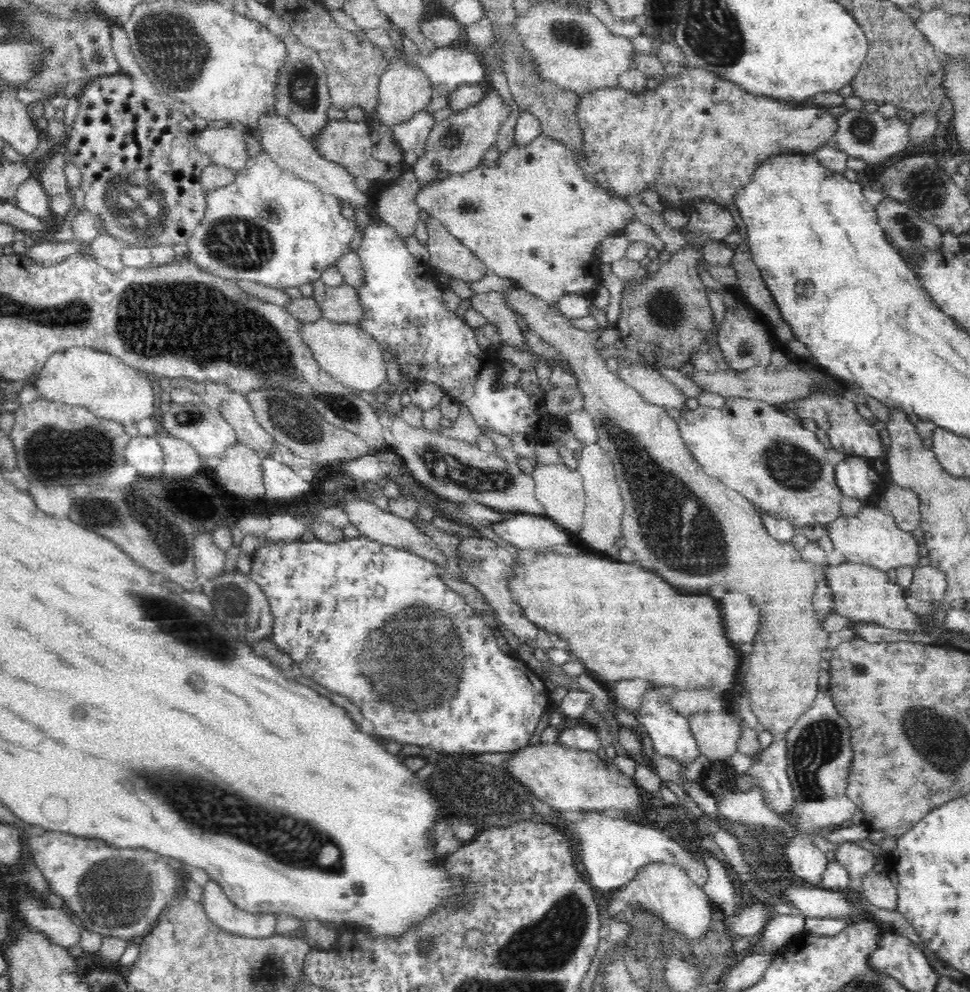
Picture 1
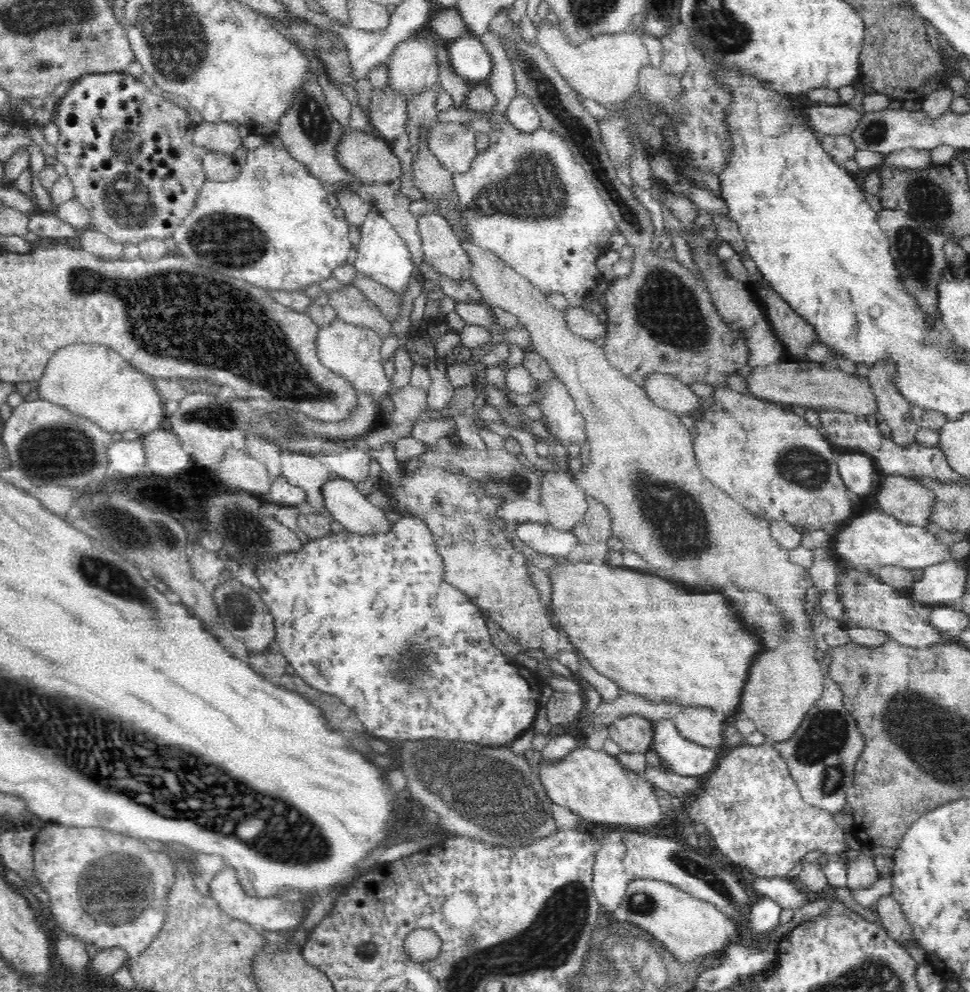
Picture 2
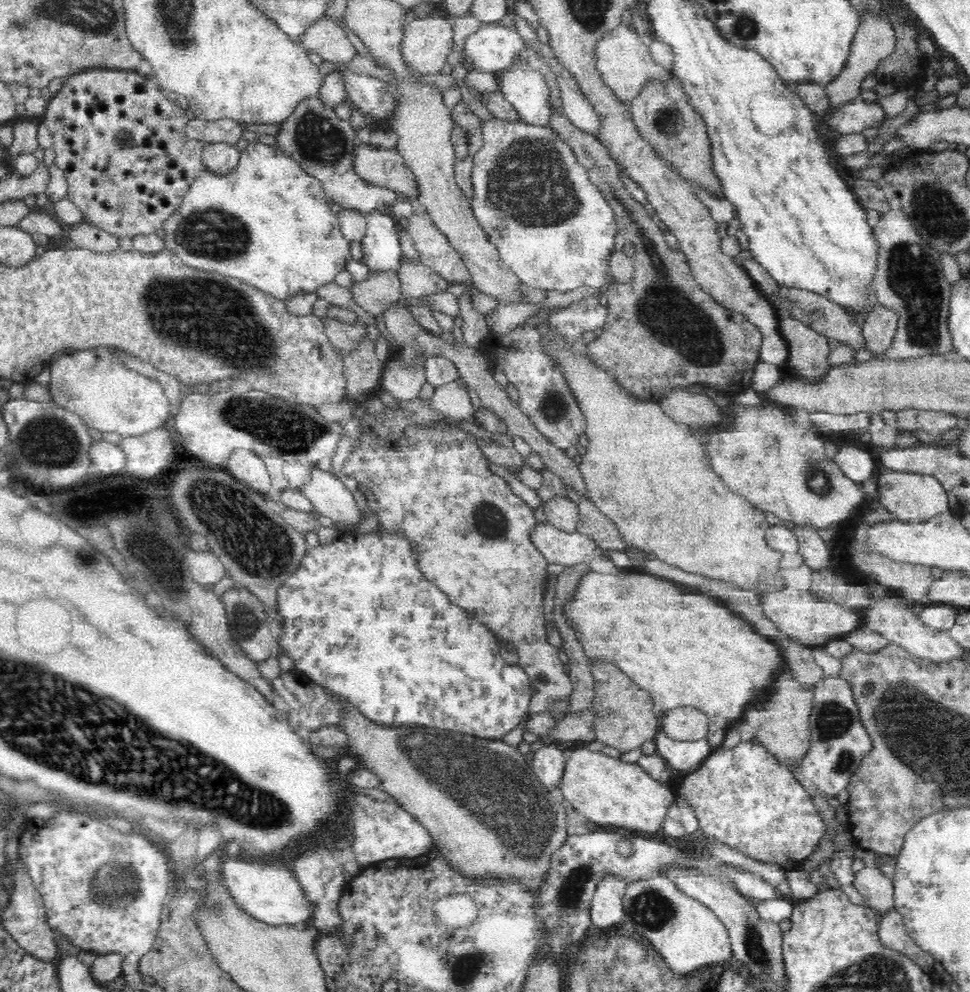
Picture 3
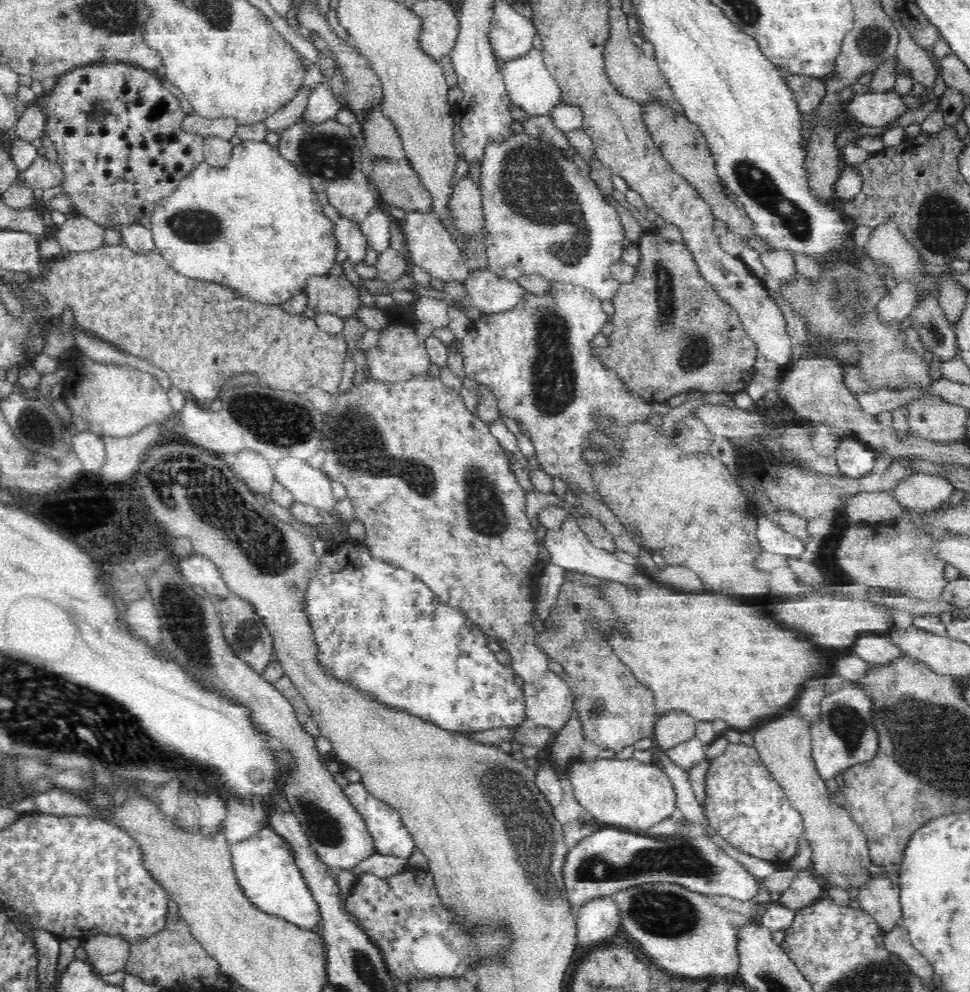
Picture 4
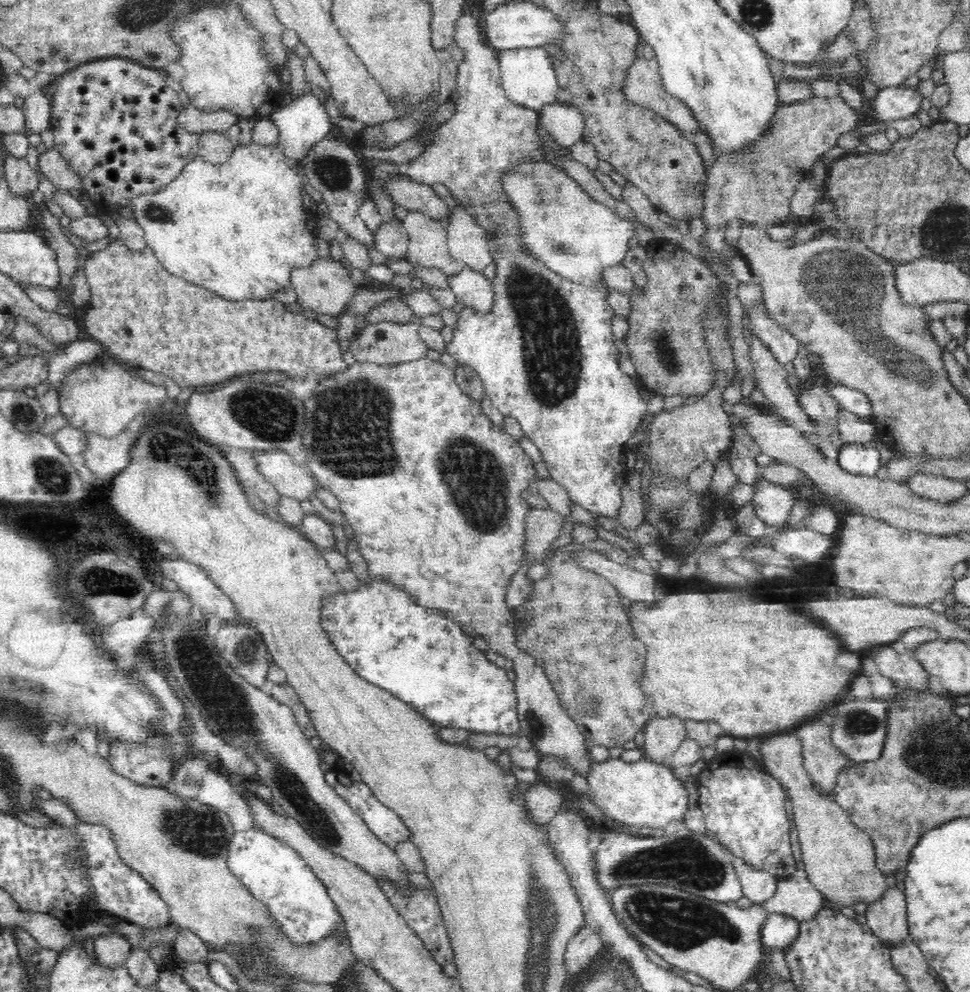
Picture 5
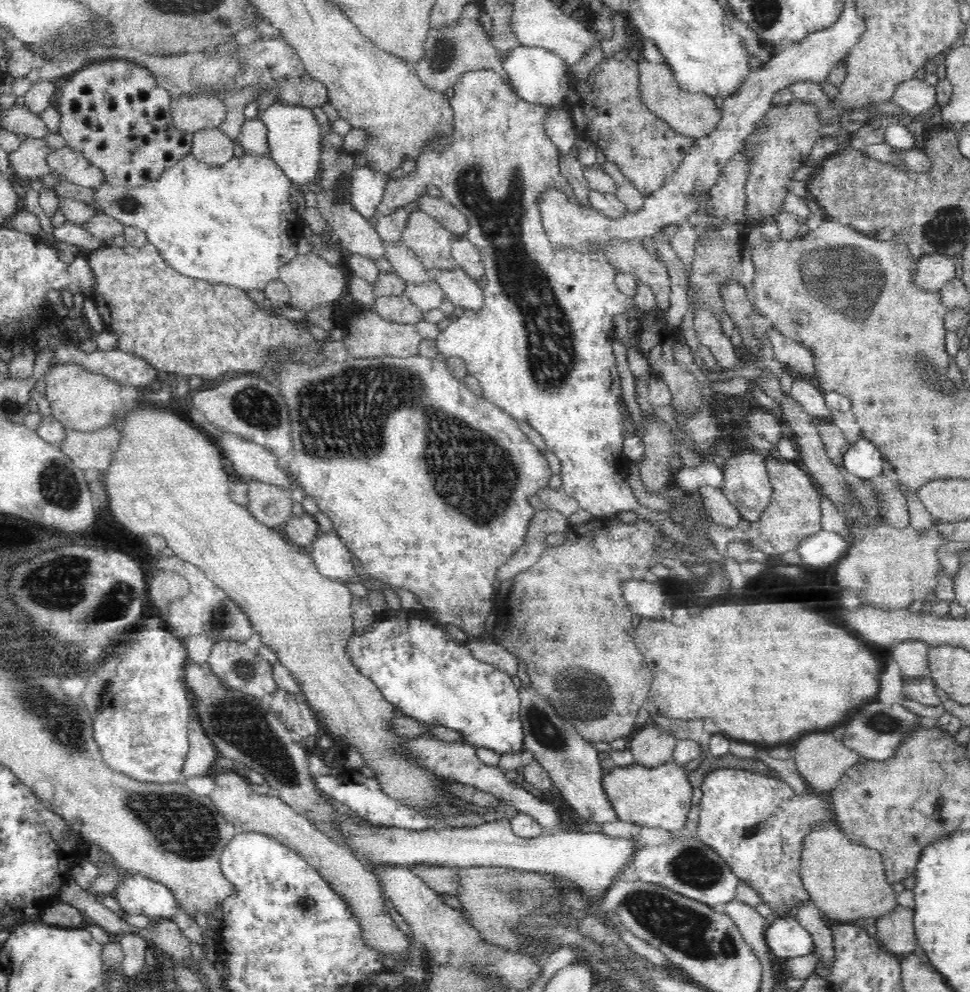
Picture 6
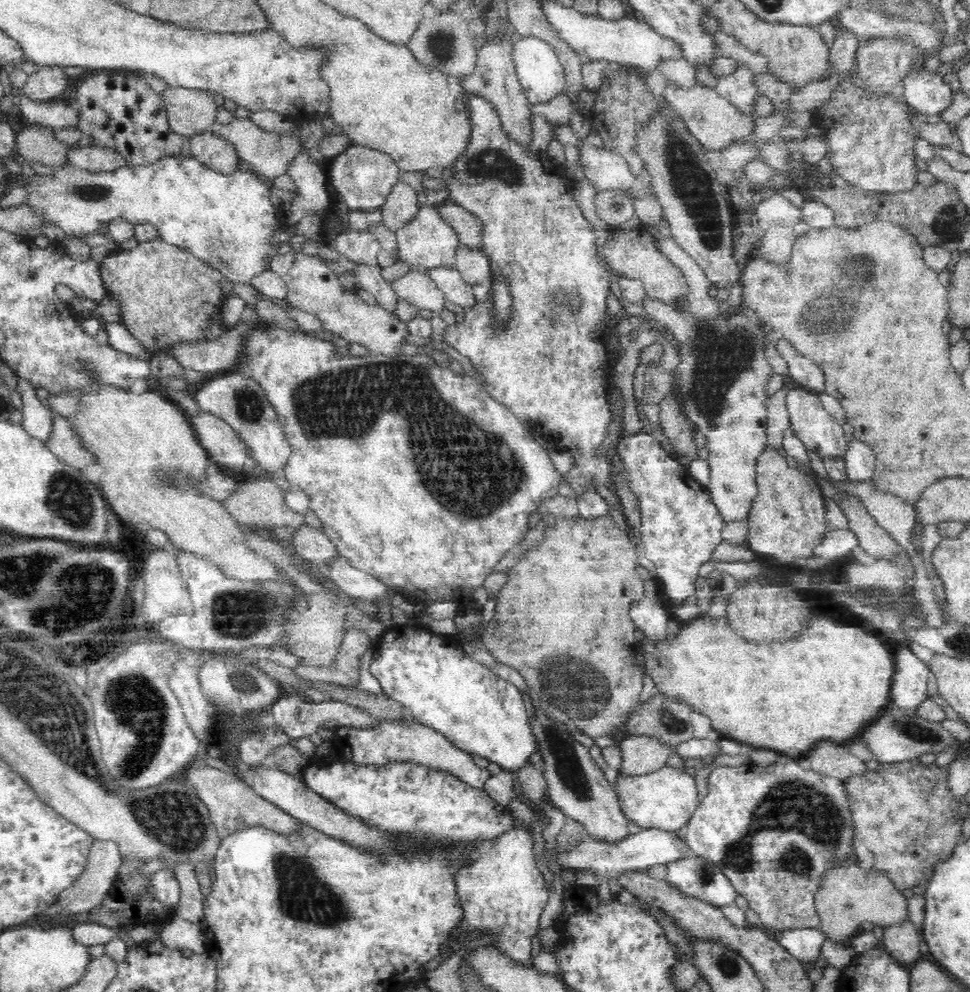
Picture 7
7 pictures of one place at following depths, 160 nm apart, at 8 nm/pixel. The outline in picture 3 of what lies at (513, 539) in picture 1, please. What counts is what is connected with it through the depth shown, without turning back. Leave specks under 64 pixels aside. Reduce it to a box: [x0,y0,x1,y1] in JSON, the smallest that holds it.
[530,522,605,568]

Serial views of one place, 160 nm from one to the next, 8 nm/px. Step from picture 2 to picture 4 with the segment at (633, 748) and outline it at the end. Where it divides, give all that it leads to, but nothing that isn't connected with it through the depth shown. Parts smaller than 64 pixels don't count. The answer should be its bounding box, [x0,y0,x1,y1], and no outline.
[537,581,660,753]

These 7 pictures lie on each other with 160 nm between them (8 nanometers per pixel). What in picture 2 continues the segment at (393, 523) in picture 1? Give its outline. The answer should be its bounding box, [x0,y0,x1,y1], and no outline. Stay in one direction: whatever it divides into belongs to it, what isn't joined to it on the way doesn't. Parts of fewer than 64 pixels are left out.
[323,478,395,535]

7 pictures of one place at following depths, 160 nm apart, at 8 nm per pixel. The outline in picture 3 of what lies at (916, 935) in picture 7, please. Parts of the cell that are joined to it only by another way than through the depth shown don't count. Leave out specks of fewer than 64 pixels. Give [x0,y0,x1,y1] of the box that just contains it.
[853,866,895,915]

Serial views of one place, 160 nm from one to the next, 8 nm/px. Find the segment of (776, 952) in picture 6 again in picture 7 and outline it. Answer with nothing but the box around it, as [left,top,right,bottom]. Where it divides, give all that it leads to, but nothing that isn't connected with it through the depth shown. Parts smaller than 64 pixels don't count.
[780,928,826,962]

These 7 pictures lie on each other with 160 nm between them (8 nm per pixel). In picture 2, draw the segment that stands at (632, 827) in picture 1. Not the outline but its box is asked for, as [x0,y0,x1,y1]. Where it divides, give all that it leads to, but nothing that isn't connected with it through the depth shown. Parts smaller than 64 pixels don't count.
[593,829,842,945]

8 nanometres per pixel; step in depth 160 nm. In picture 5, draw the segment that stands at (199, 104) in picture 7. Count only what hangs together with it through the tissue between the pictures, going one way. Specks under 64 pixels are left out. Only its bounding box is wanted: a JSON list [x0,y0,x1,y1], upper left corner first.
[177,103,239,135]

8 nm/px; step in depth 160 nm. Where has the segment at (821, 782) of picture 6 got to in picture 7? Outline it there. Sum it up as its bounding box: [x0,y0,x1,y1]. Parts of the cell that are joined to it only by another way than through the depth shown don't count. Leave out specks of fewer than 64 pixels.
[800,742,867,781]

